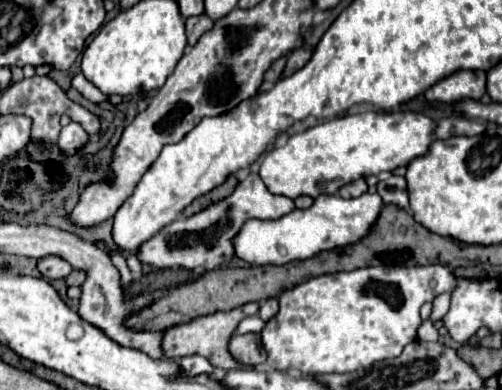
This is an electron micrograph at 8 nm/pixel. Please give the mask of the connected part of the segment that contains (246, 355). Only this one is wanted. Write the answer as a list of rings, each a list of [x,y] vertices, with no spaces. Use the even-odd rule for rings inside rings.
[[[234,334],[230,340],[230,354],[248,366],[266,362],[266,350],[262,346],[260,334]]]

